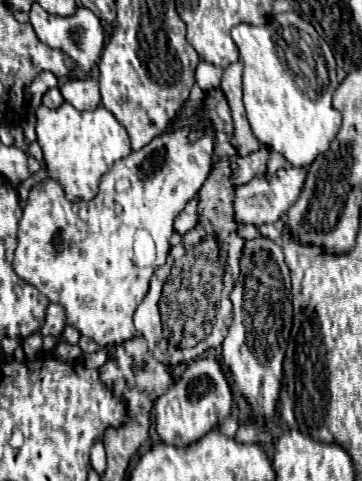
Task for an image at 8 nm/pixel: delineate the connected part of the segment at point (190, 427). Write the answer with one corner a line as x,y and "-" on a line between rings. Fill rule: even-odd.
201,358
187,366
179,382
175,382
157,402
155,402
155,426
161,436
161,442
173,444
177,448
185,448
201,434
215,430
217,422
231,414
233,396
231,388
221,372
221,366
213,358

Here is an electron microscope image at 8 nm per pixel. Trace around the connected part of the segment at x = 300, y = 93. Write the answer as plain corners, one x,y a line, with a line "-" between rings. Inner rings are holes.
295,12
273,14
263,26
239,24
231,30
231,38
243,60
243,104
255,138
271,150
281,152
289,164
309,166
319,154
329,150
331,140
337,136
337,126
341,126
341,114
331,106
333,92
339,84
331,48
317,30

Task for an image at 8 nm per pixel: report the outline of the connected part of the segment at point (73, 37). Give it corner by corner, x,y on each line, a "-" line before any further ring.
33,4
31,12
29,12
29,18
31,18
31,26
35,28
37,38
45,46
61,50
65,56
69,56
77,70
89,72
95,66
95,62
101,56
101,50
105,46
105,30
101,26
101,20
89,8
79,4
73,16
51,16
39,4

